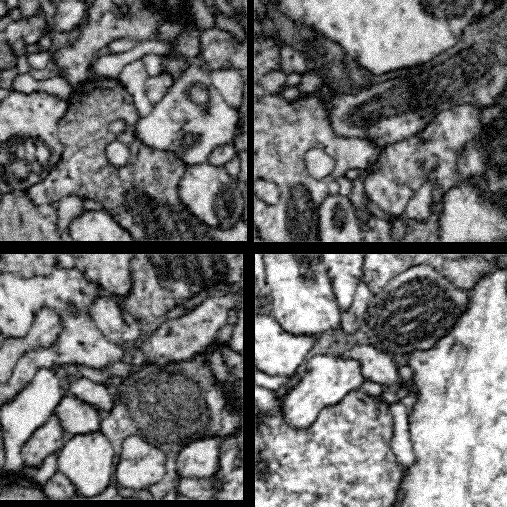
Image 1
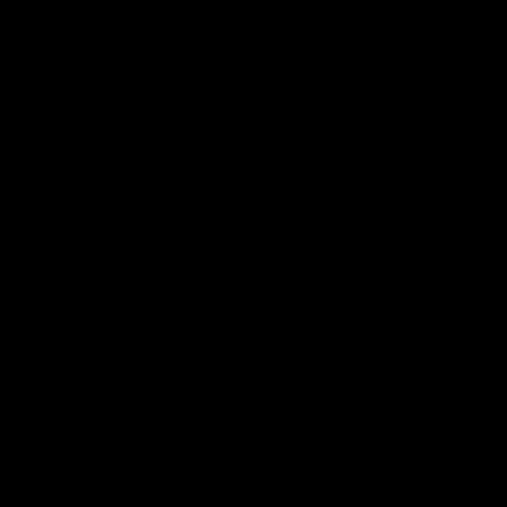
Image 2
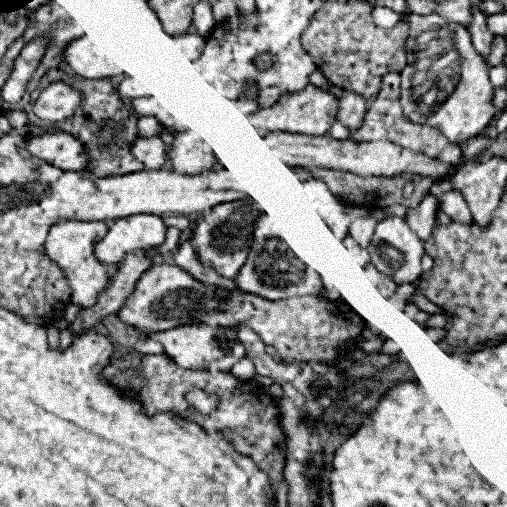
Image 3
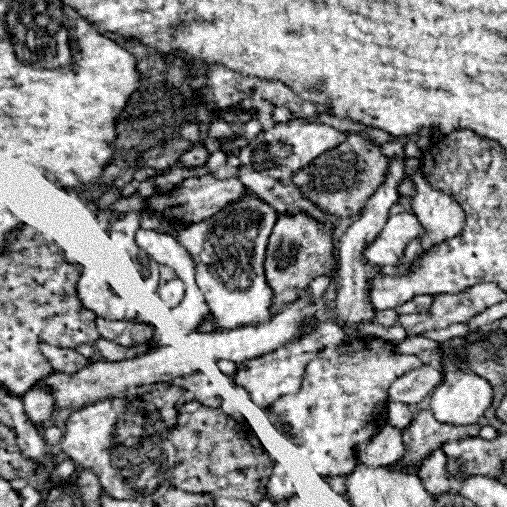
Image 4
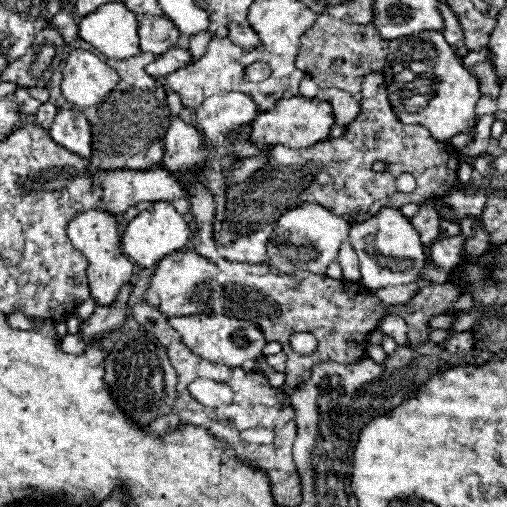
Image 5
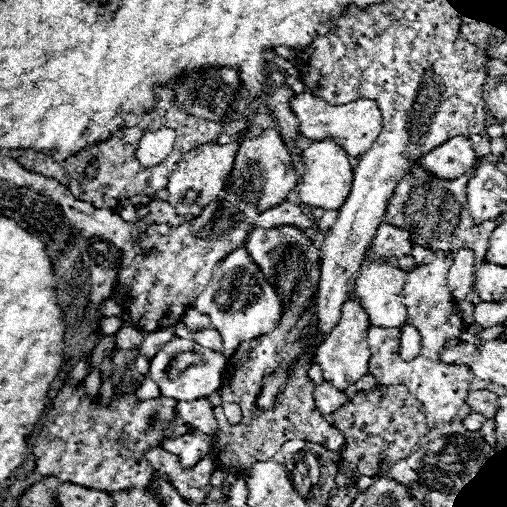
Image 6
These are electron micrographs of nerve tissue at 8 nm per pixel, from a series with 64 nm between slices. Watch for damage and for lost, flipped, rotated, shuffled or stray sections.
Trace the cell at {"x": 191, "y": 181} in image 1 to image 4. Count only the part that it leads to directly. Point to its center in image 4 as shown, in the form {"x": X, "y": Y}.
{"x": 227, "y": 248}

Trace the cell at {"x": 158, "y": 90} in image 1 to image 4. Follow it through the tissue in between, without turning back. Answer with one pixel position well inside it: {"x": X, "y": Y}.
{"x": 130, "y": 332}

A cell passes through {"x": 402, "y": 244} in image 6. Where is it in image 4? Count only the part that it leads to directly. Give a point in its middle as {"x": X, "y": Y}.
{"x": 445, "y": 309}

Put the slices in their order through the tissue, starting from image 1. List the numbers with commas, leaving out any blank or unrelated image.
1, 5, 6, 3, 4

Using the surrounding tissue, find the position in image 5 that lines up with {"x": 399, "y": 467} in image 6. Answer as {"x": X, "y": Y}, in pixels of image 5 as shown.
{"x": 364, "y": 20}

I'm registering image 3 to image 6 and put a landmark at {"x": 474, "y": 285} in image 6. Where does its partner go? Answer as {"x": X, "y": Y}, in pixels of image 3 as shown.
{"x": 186, "y": 32}

